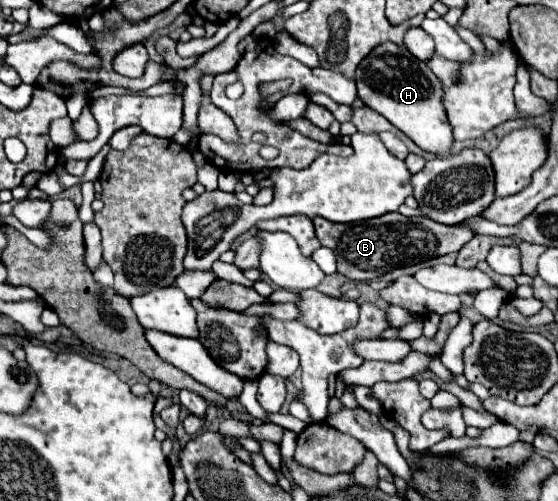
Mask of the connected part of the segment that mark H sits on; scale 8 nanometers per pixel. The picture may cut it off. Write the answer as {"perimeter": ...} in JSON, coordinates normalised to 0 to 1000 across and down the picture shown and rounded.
{"perimeter":[[[683,86],[643,126],[636,162],[643,198],[722,261],[747,293],[780,309],[801,309],[808,301],[815,277],[794,214],[794,166],[769,142],[762,122],[751,122],[726,94]]]}

